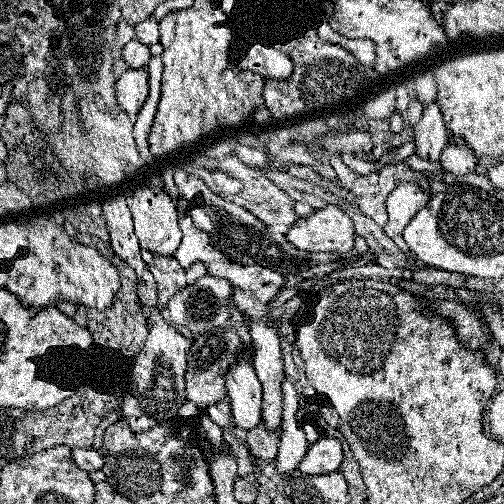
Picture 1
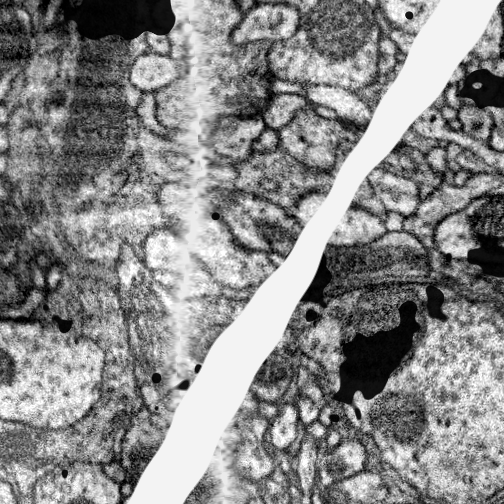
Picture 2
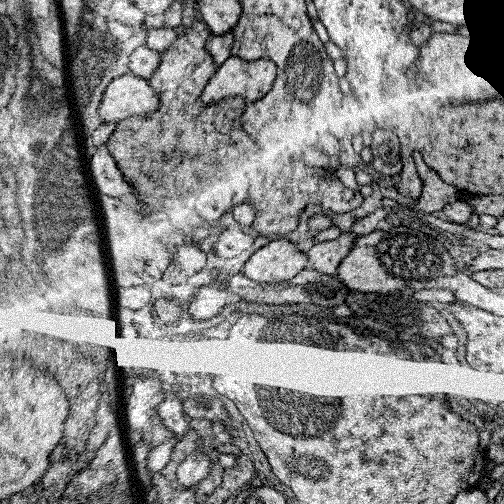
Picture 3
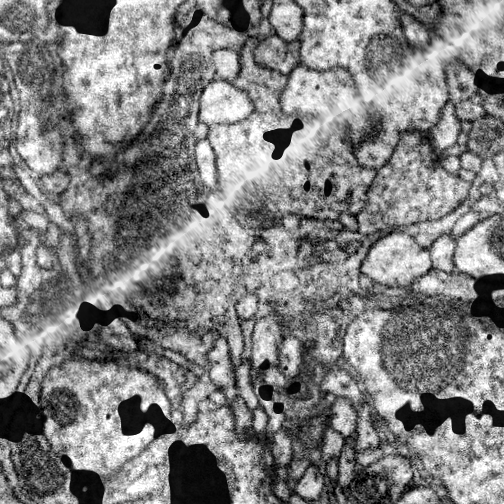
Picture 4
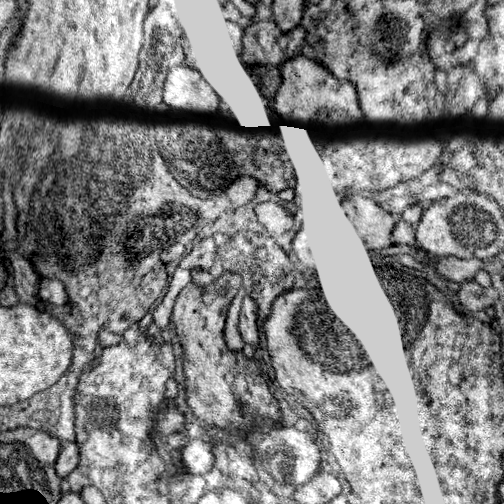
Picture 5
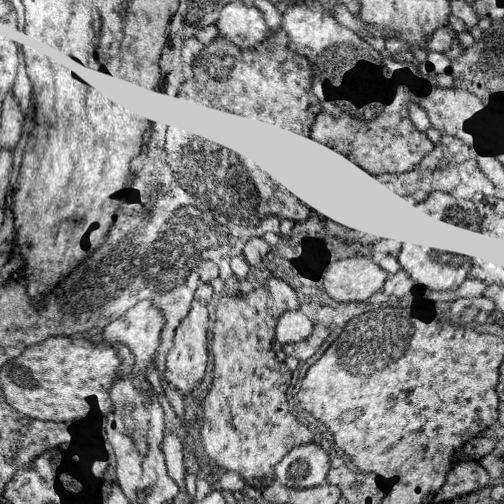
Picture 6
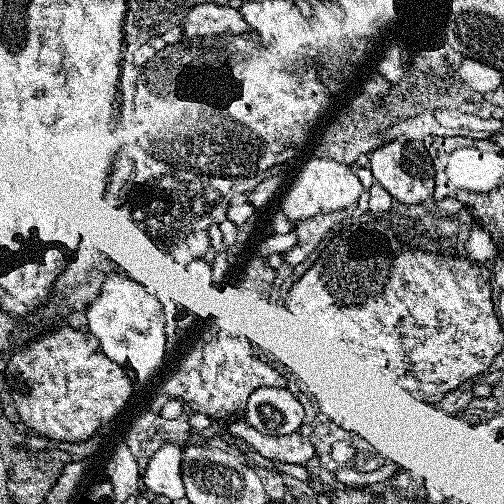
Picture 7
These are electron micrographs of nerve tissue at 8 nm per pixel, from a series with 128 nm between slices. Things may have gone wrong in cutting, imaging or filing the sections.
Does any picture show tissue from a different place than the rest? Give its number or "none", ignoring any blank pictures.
none

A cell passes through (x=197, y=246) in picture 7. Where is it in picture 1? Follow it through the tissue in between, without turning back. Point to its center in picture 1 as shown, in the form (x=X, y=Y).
(x=154, y=219)

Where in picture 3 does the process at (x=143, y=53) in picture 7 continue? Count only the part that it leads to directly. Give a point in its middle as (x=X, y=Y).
(x=104, y=173)

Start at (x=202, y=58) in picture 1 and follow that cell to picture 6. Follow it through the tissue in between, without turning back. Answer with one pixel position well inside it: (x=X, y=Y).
(x=259, y=102)

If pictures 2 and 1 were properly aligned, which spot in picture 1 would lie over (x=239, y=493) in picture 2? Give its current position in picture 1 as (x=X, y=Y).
(x=197, y=474)

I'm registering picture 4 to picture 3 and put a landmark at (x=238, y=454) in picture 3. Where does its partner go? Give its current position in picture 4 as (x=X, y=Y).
(x=359, y=437)

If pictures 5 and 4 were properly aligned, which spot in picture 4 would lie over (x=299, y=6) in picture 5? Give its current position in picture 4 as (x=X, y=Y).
(x=296, y=15)

